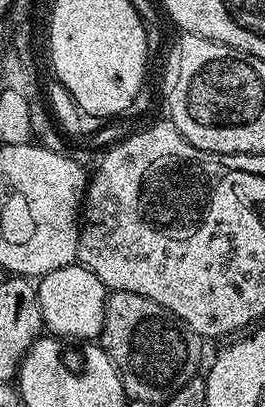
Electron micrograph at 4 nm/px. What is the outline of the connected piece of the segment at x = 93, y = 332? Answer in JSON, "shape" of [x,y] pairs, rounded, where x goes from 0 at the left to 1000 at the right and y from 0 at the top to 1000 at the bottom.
{"shape":[[[298,646],[223,656],[136,693],[147,725],[147,764],[166,806],[219,833],[245,828],[377,830],[396,791],[396,735],[404,713],[340,661],[317,661]]]}

